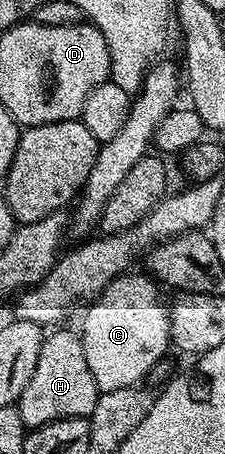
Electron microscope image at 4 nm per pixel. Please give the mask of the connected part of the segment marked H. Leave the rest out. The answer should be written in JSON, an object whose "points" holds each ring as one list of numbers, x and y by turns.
{"points":[[64,328,53,329,51,331,53,334,49,333,47,337,45,337,44,343,42,344,42,352,38,352,38,368,34,368,34,376,30,376,30,384,26,384,26,392,22,392,18,403,21,418,24,421,24,425,28,428,33,426,45,426,54,420,62,420,63,418,88,418,94,412,94,404,100,399,101,391,97,390,94,384,94,376,90,376,90,367,86,364,86,352,82,348,82,340,80,339,79,333,77,333,75,329,73,331,60,329]]}

